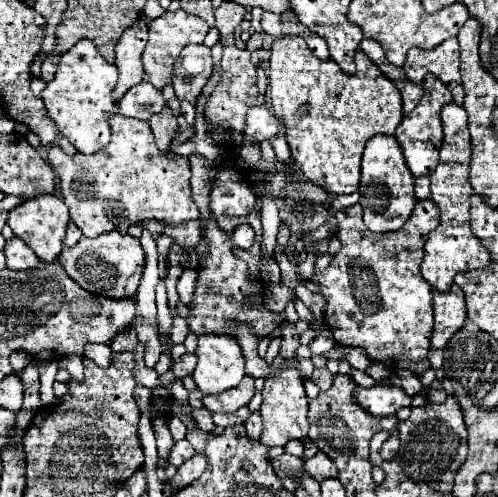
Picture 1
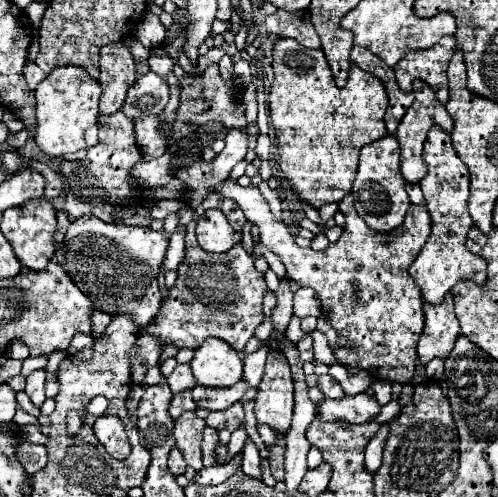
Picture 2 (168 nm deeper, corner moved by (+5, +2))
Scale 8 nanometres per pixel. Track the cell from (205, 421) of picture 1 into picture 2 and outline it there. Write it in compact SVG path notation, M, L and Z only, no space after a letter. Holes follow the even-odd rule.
M212 428L204 430L204 442L202 442L202 464L214 466L216 464L216 448L218 448L218 432Z

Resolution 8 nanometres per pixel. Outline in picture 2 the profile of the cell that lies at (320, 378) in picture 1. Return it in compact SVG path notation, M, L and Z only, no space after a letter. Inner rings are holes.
M326 374L326 376L320 376L318 388L324 392L326 398L340 398L340 396L346 396L344 390L342 390L342 386L340 386L332 376L328 376L328 374Z

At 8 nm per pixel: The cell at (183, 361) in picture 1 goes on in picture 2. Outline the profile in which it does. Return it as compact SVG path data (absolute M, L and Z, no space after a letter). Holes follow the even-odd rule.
M178 364L178 366L174 368L174 372L166 378L166 382L168 382L168 386L172 388L174 394L184 392L184 390L190 390L190 388L196 386L196 380L194 380L194 376L192 376L190 364Z

